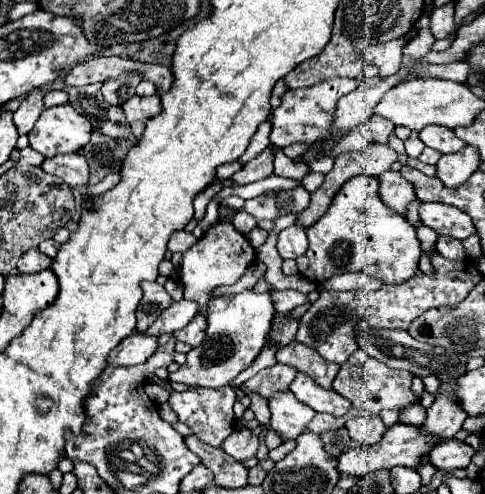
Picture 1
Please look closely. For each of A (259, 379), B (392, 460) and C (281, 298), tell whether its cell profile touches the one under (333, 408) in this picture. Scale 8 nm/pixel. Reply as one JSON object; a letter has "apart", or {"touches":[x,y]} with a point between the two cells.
{"A":{"touches":[291,382]},"B":"apart","C":"apart"}

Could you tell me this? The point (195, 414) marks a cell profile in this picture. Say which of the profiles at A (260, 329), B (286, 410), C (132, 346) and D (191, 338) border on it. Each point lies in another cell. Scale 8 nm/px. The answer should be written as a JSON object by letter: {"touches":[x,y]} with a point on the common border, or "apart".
{"A":{"touches":[210,387]},"B":"apart","C":"apart","D":"apart"}

